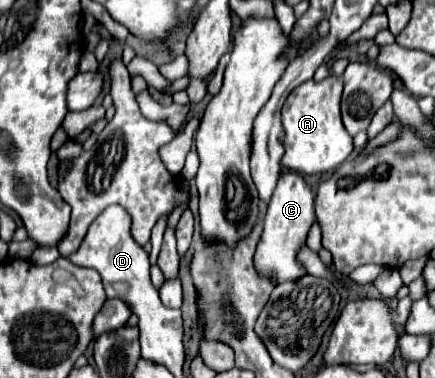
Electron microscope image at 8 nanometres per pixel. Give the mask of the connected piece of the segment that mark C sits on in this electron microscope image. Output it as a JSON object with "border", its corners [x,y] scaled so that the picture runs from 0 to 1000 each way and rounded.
{"border":[[[680,458],[648,463],[625,526],[611,553],[607,606],[584,669],[584,706],[598,728],[616,733],[625,754],[644,754],[653,743],[680,743],[699,733],[699,706],[685,696],[685,669],[703,648],[708,611],[722,590],[722,505],[699,484],[699,474]]]}

